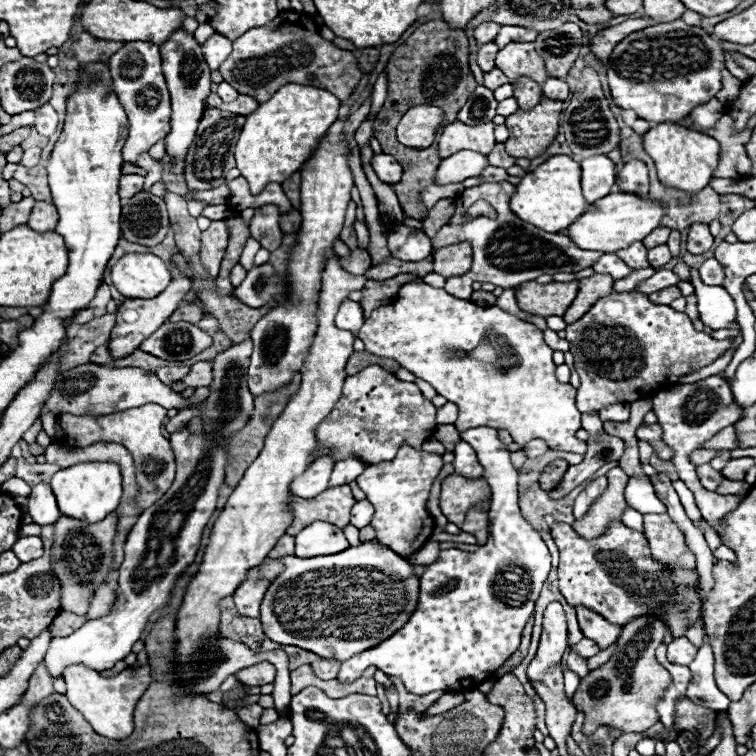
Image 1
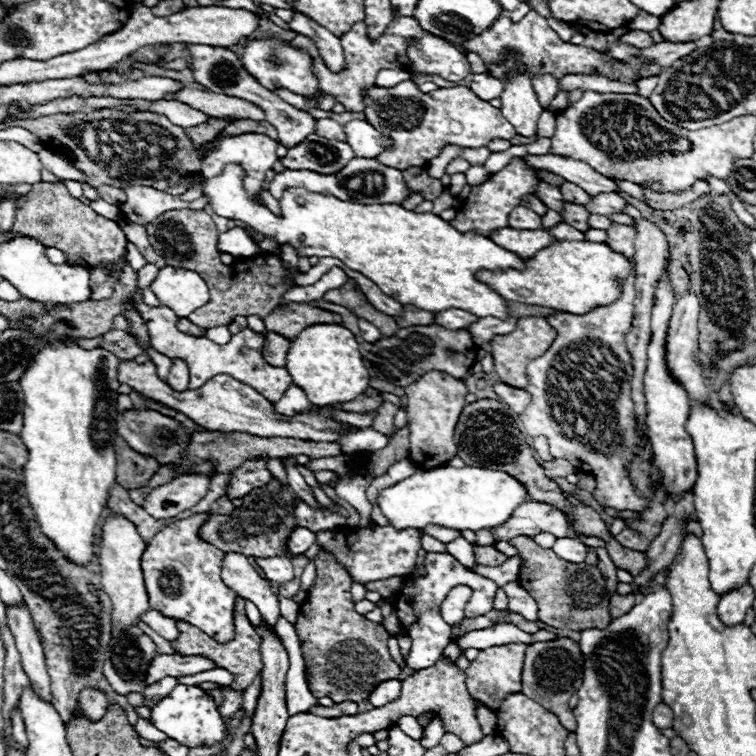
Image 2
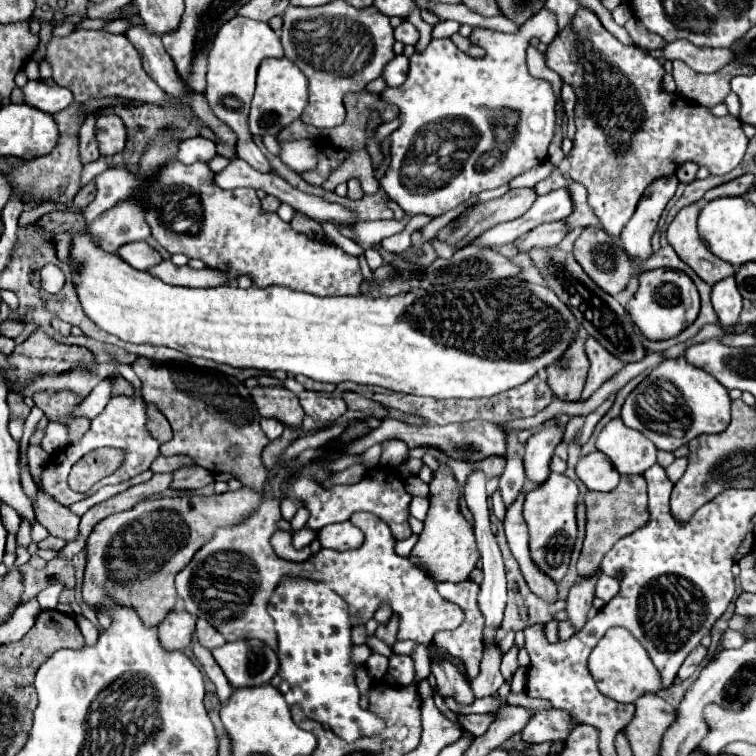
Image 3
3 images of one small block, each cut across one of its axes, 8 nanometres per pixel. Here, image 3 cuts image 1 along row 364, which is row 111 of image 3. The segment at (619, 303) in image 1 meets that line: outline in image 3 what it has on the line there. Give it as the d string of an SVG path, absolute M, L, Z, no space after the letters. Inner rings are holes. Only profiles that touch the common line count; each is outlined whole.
M580 6L578 12L576 12L576 16L572 18L572 22L548 44L548 50L544 52L544 58L546 58L546 66L548 66L550 70L554 70L566 84L570 84L570 86L574 88L576 100L578 100L578 106L576 106L576 130L578 130L578 132L576 132L574 148L572 148L572 152L570 152L570 178L572 178L574 182L580 182L582 186L586 186L590 206L598 212L598 218L600 218L604 230L606 230L612 238L618 238L618 236L620 236L622 228L624 228L626 222L632 218L632 214L634 214L634 210L636 210L636 204L638 204L642 192L644 192L646 186L652 184L656 178L674 174L676 168L678 168L680 164L684 164L684 162L698 162L698 166L706 166L710 174L728 174L730 170L734 170L734 168L742 162L744 152L746 152L746 146L748 146L748 138L746 138L746 134L742 132L740 122L736 122L736 118L730 116L730 114L728 114L728 116L722 116L722 118L712 116L704 106L698 106L698 104L694 106L694 102L688 102L686 98L680 98L678 94L664 94L662 88L660 88L660 82L662 82L662 76L664 76L664 70L662 70L660 62L658 62L656 58L652 58L652 56L644 56L644 52L642 52L640 48L636 48L636 46L624 46L620 40L616 40L616 38L602 26L602 22L598 20L598 16L596 16L592 10Z

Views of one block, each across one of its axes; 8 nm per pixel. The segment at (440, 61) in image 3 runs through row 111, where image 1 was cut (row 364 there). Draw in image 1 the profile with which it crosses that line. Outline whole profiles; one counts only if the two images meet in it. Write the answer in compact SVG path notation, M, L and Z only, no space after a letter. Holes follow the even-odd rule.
M412 280L400 288L392 304L376 308L370 318L366 318L358 338L366 344L366 352L396 360L402 368L432 384L448 402L454 402L460 408L458 420L454 422L456 430L464 432L466 428L476 426L490 426L496 430L504 428L520 446L534 438L542 438L552 450L576 454L586 452L584 440L574 436L574 432L580 430L582 418L576 408L576 388L556 380L556 364L552 362L554 350L544 342L542 330L534 324L528 324L496 306L482 308L470 300L460 300L444 292L444 288L432 288L420 280Z

